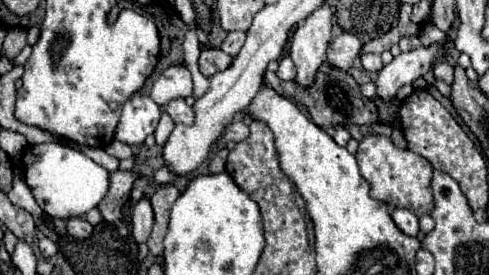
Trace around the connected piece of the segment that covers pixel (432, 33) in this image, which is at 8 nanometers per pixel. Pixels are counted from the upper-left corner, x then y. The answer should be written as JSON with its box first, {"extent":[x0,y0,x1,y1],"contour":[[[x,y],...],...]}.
{"extent":[419,25,445,45],"contour":[[[423,25],[421,31],[419,31],[419,39],[421,39],[423,45],[431,45],[431,43],[435,43],[435,41],[441,41],[443,37],[445,37],[445,33],[439,31],[435,25],[431,25],[431,27]]]}

